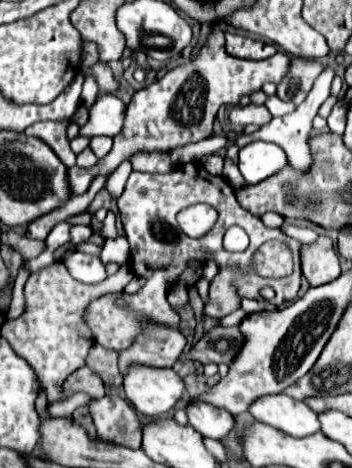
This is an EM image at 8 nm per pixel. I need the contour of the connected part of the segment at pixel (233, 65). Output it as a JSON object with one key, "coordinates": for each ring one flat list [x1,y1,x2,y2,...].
{"coordinates":[[211,32,207,44,199,50,199,56,191,64,169,70,163,78,133,94,125,112,123,130,113,138,113,150,93,168,82,169,74,166,68,169,71,193,84,193,96,176,111,174,131,154,143,150,167,152,171,148,209,138,215,114,223,104,239,104,241,96,259,90,265,82,279,84,289,68,291,58,285,52,277,52,267,60,243,60,229,56,225,52,223,32]]}

